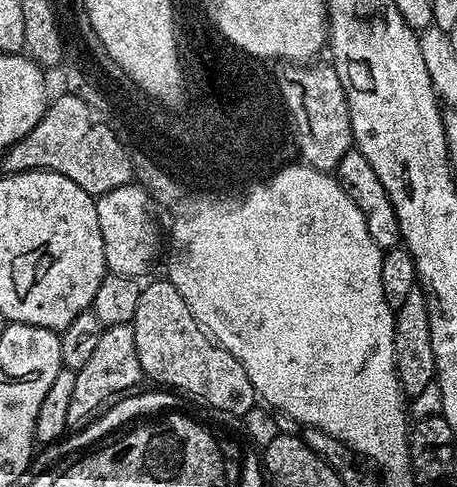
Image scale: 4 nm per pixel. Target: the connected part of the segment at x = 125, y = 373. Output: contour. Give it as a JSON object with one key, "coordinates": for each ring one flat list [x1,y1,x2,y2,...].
{"coordinates":[[126,323,103,328,101,338,97,340,97,346,95,346,93,354,89,356,89,361,85,365,81,365,81,369,75,372,73,397,69,397,68,424,79,425,90,420,108,401,114,400,124,393,134,392,140,386,138,383,144,382,144,379,141,357,137,357,134,326]]}

